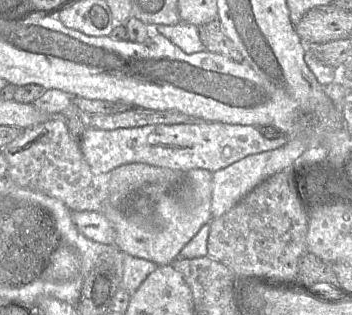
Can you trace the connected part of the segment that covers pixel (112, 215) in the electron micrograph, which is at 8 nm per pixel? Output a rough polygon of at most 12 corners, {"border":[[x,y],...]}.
{"border":[[212,173],[157,195],[108,199],[123,253],[171,264],[213,219]]}

